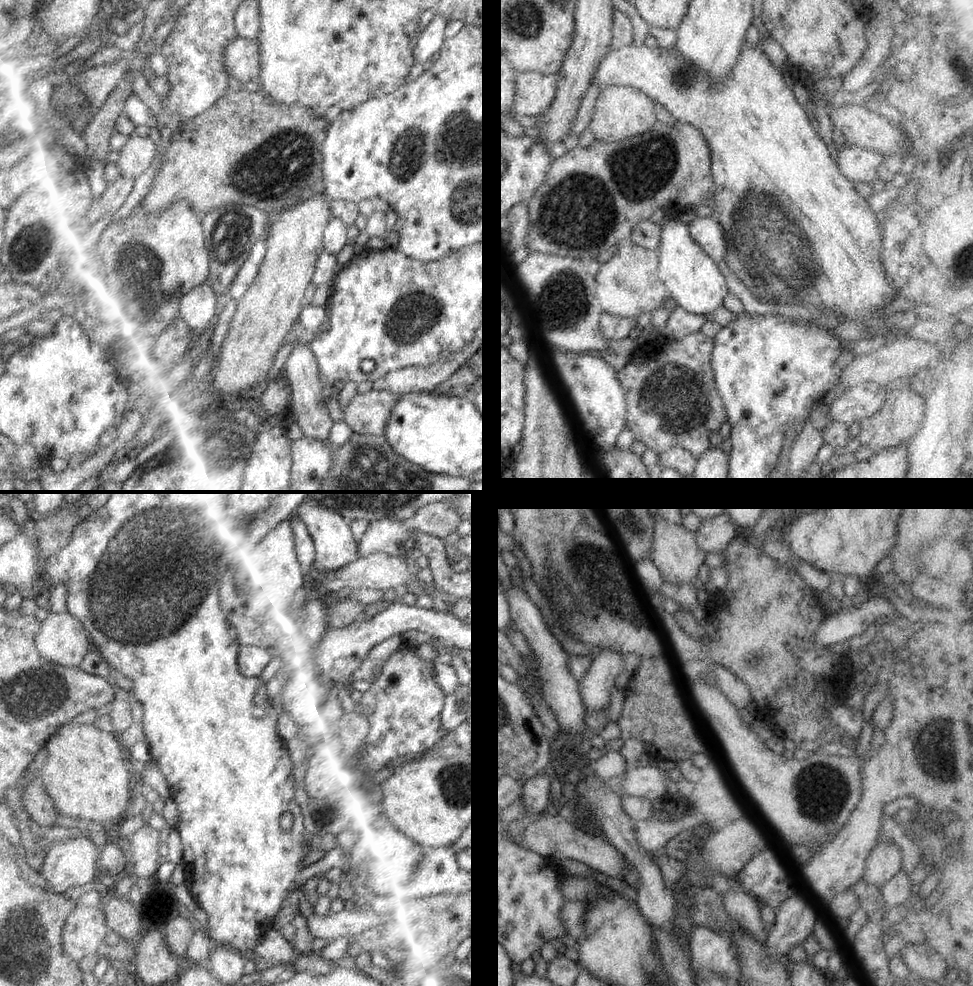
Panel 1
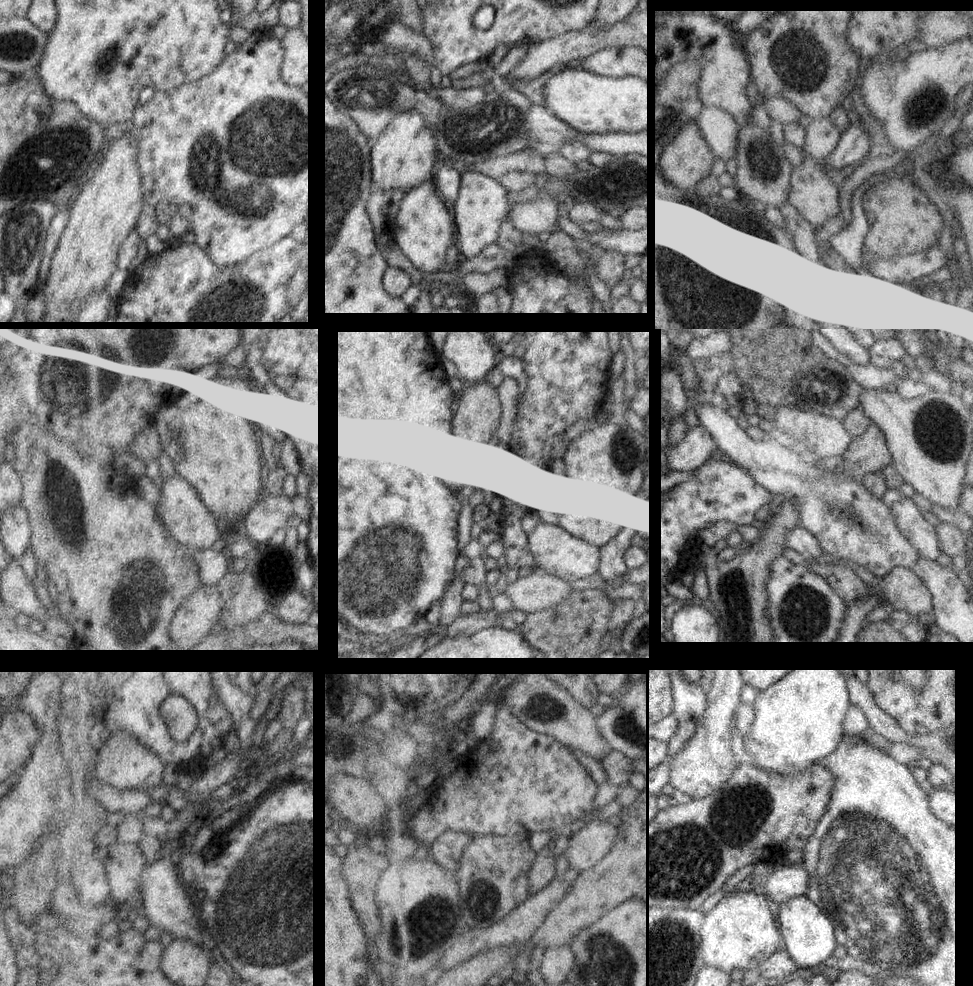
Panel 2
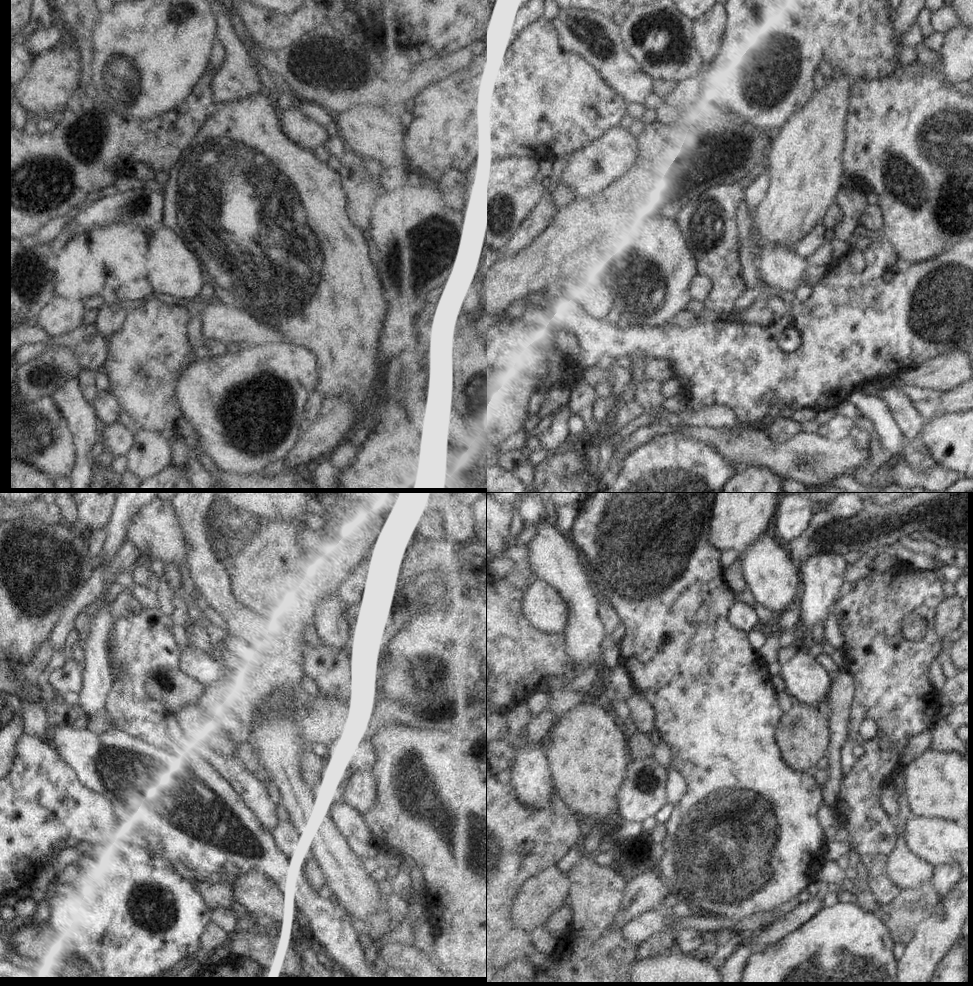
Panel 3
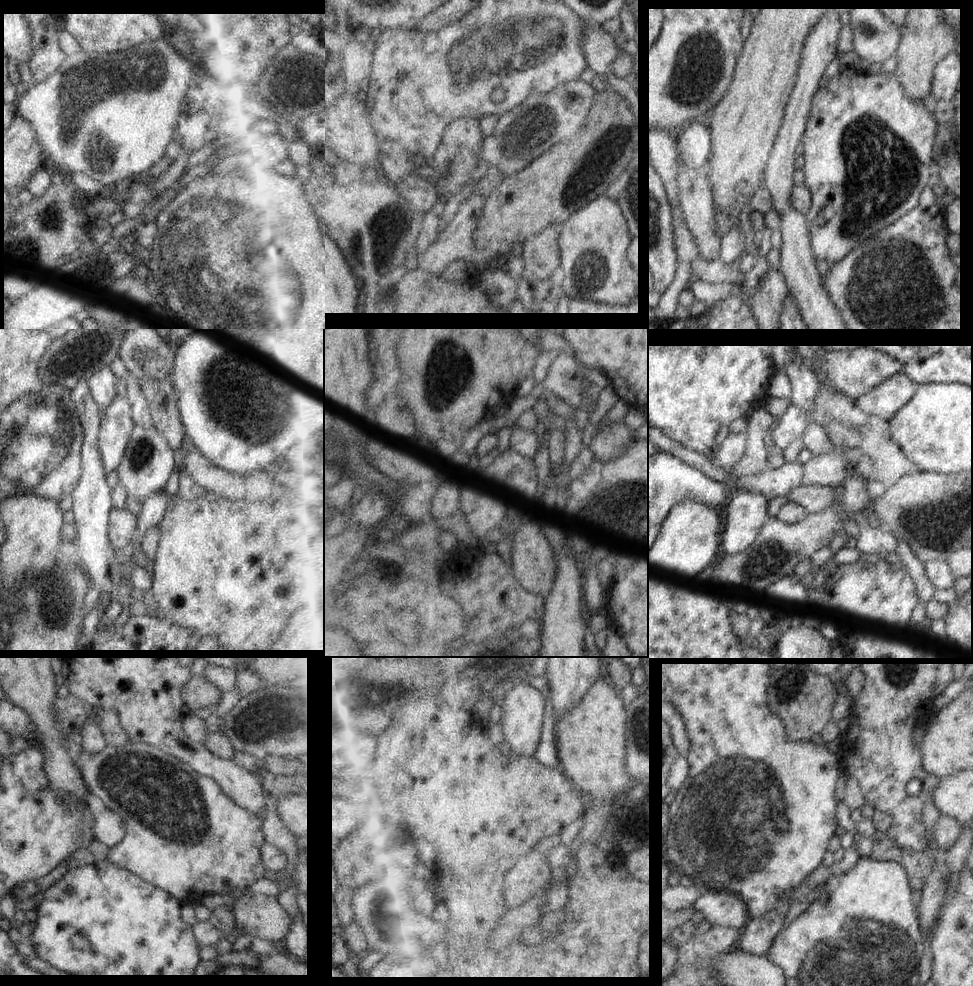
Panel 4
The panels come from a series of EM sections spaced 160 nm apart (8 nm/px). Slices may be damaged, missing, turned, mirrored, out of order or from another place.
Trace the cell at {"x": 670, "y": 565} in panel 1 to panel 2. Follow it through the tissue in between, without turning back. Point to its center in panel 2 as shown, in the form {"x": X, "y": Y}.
{"x": 814, "y": 197}

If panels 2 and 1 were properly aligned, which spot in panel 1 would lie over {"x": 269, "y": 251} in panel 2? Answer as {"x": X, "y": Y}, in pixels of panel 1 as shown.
{"x": 471, "y": 255}

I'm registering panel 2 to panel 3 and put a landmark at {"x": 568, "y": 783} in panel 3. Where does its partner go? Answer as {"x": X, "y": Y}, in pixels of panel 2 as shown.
{"x": 205, "y": 498}

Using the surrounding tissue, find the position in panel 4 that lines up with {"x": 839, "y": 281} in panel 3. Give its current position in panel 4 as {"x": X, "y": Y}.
{"x": 768, "y": 265}

